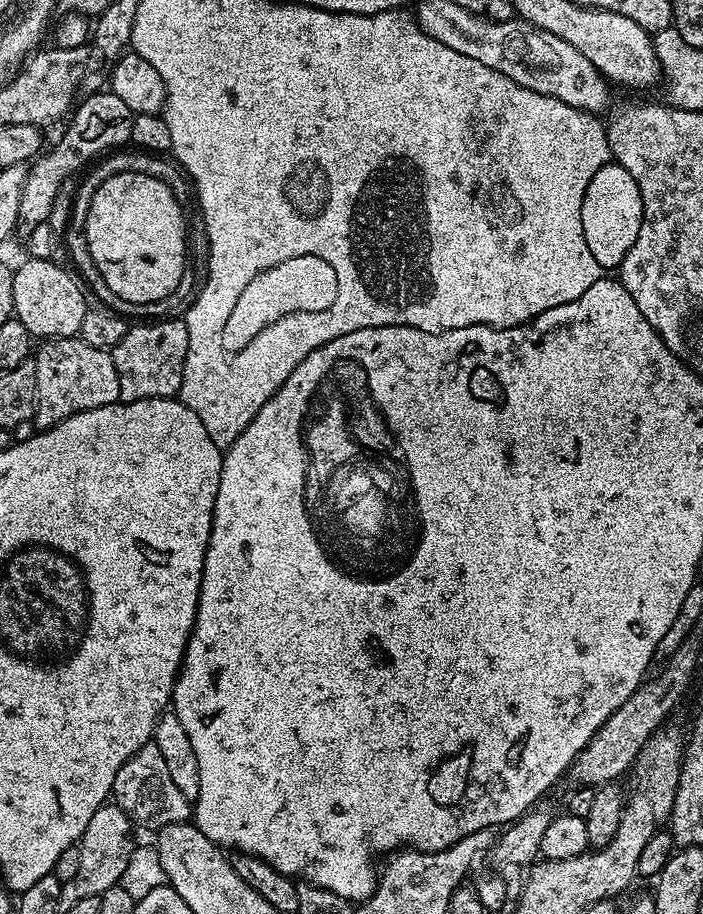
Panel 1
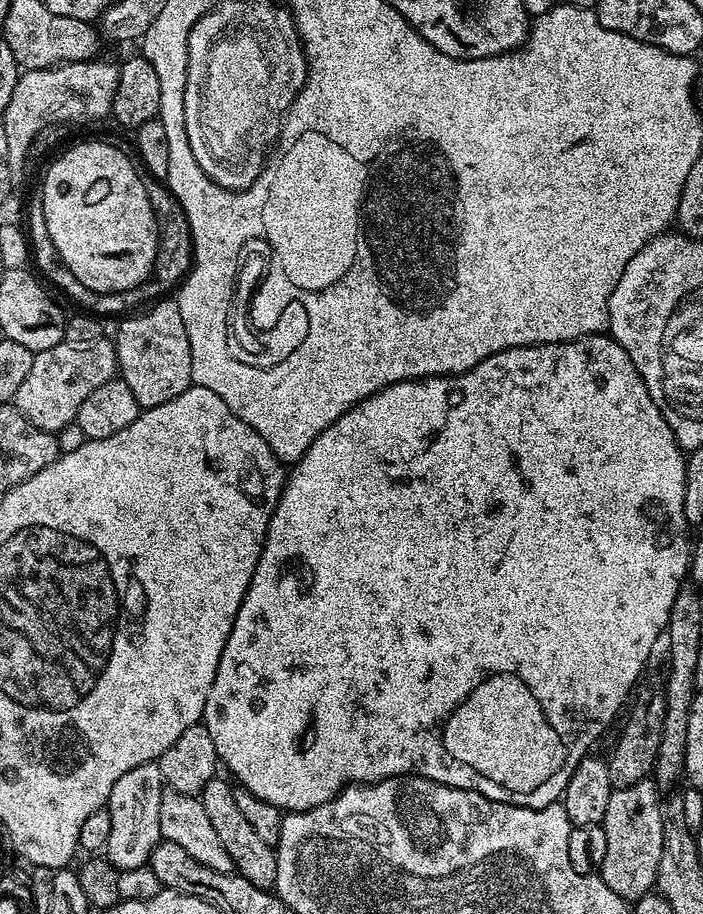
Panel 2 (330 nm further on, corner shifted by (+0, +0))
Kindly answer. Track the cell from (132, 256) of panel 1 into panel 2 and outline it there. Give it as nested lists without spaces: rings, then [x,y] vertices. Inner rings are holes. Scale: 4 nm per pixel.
[[[104,140],[76,144],[49,166],[44,185],[38,188],[46,229],[61,263],[97,294],[119,294],[138,287],[152,275],[158,250],[155,212],[142,184],[141,169],[129,156]]]

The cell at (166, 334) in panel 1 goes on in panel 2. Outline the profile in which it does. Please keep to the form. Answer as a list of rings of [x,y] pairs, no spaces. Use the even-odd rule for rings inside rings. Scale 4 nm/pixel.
[[[161,298],[144,310],[149,312],[122,321],[114,335],[119,379],[130,386],[130,394],[138,398],[141,409],[162,406],[162,402],[170,402],[193,387],[190,338],[186,338],[179,303],[168,299],[172,298]]]

